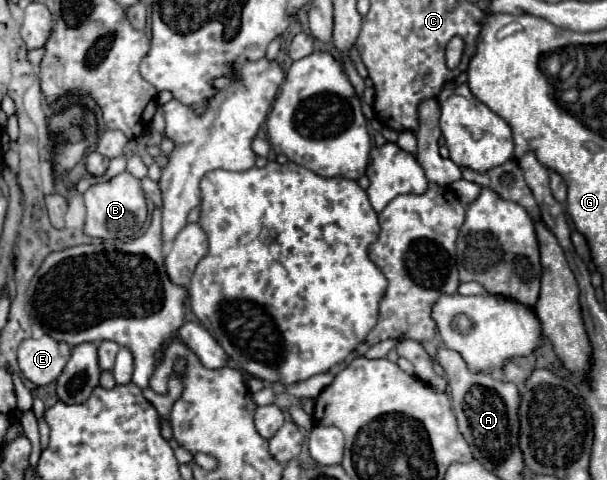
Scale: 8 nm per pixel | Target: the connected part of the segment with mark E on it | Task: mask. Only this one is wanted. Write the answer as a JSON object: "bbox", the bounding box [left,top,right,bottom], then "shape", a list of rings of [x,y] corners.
{"bbox":[17,335,71,387],"shape":[[[43,335],[39,339],[31,337],[19,345],[17,357],[21,373],[31,383],[43,387],[61,375],[71,357],[71,347],[67,343],[51,339],[49,335]]]}

